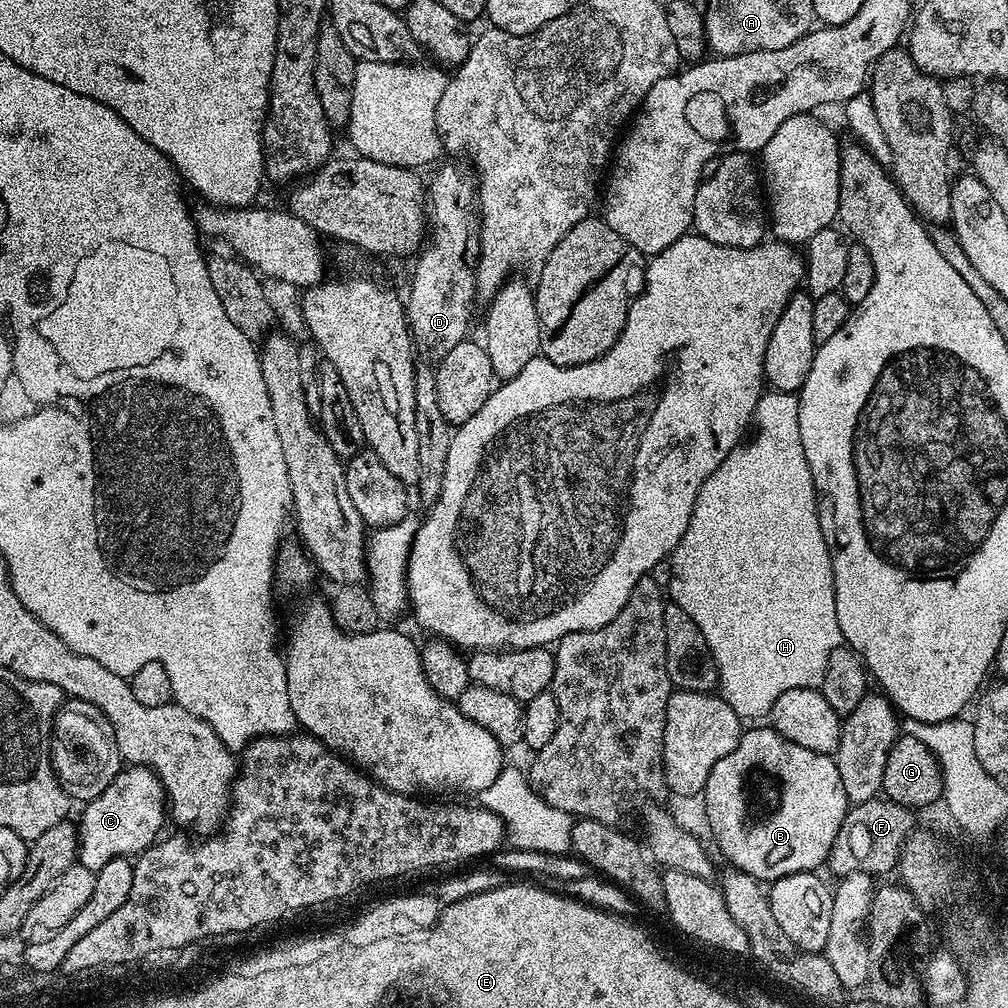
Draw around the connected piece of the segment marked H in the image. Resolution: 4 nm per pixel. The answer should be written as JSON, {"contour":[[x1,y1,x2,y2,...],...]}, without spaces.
{"contour":[[768,390,763,393,756,407,754,431,747,442,741,443,727,456,702,482,702,490,698,490,698,498,694,502,694,510,690,514,690,522,686,526,686,534,682,534,680,544,673,550,670,557,672,564,672,581,666,584,670,593,671,603,682,606,690,618,694,618,694,626,702,630,702,638,706,638,706,646,710,646,710,654,716,663,718,677,718,692,725,702,740,716,741,721,756,722,759,716,767,717,772,711,774,702,778,702,781,694,795,688,819,689,822,678,826,674,826,658,830,658,830,650,841,647,842,637,838,626,836,599,834,598,834,574,832,559,826,538,820,525,820,509,816,506,817,491,814,478,810,474,810,466,806,462,806,454,802,450,802,434,798,426,798,410,800,397,794,392,778,392]]}

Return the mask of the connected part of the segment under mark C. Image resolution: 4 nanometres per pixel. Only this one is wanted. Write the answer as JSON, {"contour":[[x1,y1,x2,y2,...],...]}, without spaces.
{"contour":[[125,767,98,794,98,798,83,805,84,813,78,819,80,855,78,862,96,873,106,862,119,856,135,858,157,843,160,827,166,824,166,793,164,784,150,768]]}

